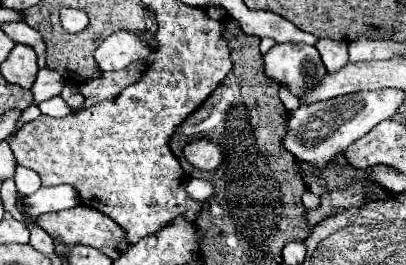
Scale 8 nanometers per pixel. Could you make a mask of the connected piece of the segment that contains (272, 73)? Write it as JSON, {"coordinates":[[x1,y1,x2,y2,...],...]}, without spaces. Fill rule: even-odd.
{"coordinates":[[274,44,264,56,264,74,300,98,308,86,314,86,324,78,326,68,314,46]]}

